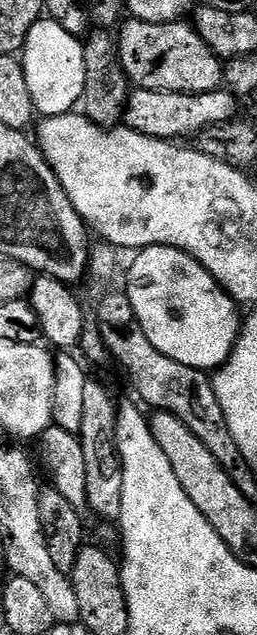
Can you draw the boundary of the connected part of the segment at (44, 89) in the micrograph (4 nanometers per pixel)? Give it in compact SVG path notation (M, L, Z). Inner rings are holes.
M42 18L31 26L25 46L19 53L23 70L27 74L27 90L31 90L31 102L42 117L68 116L73 107L81 104L83 86L87 82L87 65L83 62L84 43L73 36L59 22Z

